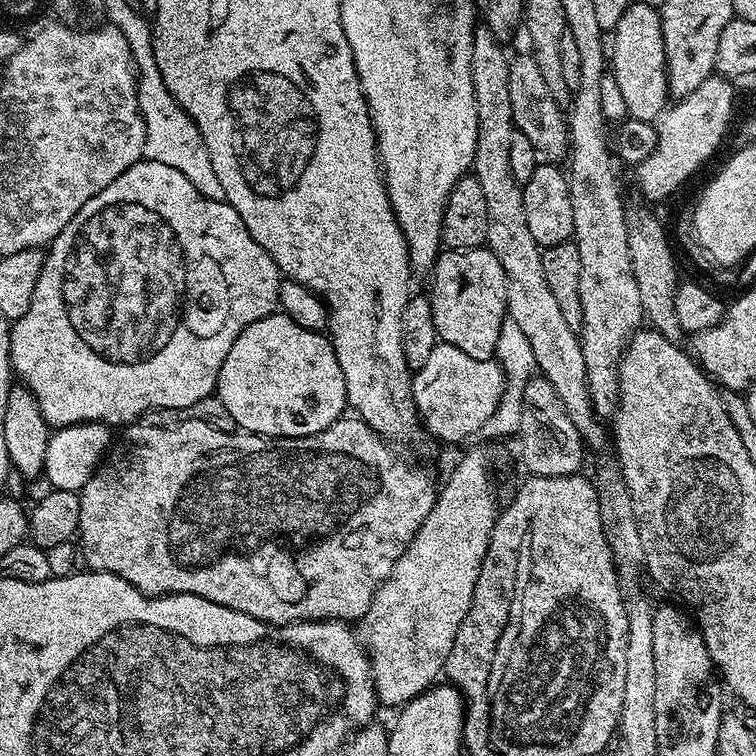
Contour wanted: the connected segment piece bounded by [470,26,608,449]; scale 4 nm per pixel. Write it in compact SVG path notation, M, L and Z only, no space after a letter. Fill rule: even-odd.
M477 27L470 78L474 82L474 106L478 106L478 146L474 150L471 171L478 186L482 186L482 195L486 197L486 247L492 251L494 258L498 258L498 262L502 262L508 283L508 316L518 322L522 334L526 334L530 341L539 375L546 377L550 386L554 386L558 398L562 398L562 406L566 406L566 414L570 414L570 422L574 422L585 445L589 449L600 448L608 440L608 432L592 405L580 337L577 332L570 330L554 294L550 294L550 286L546 286L546 274L542 274L540 257L542 249L530 235L530 226L526 223L526 206L522 206L524 189L510 170L510 138L514 138L517 129L512 122L514 113L510 106L510 56L504 53L504 48L505 45L494 38L489 28Z

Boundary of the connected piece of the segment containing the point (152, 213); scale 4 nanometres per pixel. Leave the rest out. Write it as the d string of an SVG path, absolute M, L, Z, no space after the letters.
M141 158L137 164L130 166L130 170L118 174L118 178L114 178L114 182L110 182L110 186L106 186L106 190L102 190L97 196L90 198L90 202L86 202L86 206L82 206L82 210L78 210L78 214L74 214L74 218L70 218L70 222L66 222L64 229L53 238L44 258L42 274L38 278L38 286L34 286L34 298L30 302L30 310L26 310L26 314L22 314L22 318L12 324L12 371L18 377L19 383L34 394L38 410L42 410L44 421L56 430L70 427L72 424L88 423L127 426L139 421L146 413L153 412L155 408L189 408L194 406L194 402L198 402L198 398L206 398L215 393L216 379L220 373L220 367L226 358L226 354L230 354L230 346L234 346L238 334L242 334L242 330L246 330L246 326L250 326L250 322L258 322L258 318L266 318L277 311L280 303L281 279L282 273L276 267L270 253L262 250L262 246L258 246L258 242L254 242L250 230L246 230L246 222L242 222L240 215L227 202L224 200L207 200L205 196L198 194L198 190L194 190L194 186L190 181L180 171L174 170L174 166L166 166L163 162L154 162L153 160Z

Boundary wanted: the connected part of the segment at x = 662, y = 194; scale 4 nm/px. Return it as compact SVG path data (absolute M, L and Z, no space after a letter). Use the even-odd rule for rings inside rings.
M713 74L702 82L697 90L690 95L681 97L665 111L658 122L657 150L650 153L648 158L637 165L636 171L638 186L643 196L652 201L660 202L672 195L684 182L688 181L702 166L713 156L714 152L721 149L721 144L716 141L716 136L722 131L722 126L732 116L732 94L734 95L733 81L725 79L719 74Z

